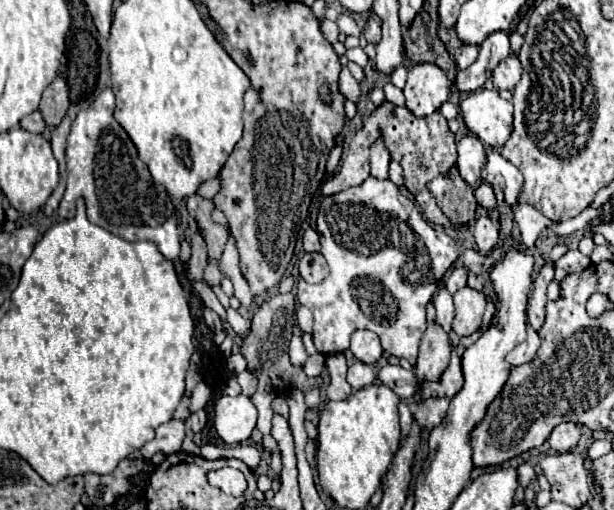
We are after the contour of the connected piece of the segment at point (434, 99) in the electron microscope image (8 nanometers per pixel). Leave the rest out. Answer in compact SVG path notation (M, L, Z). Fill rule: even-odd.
M414 64L408 72L404 86L406 108L418 114L418 118L438 110L450 96L452 82L444 70L436 64Z

